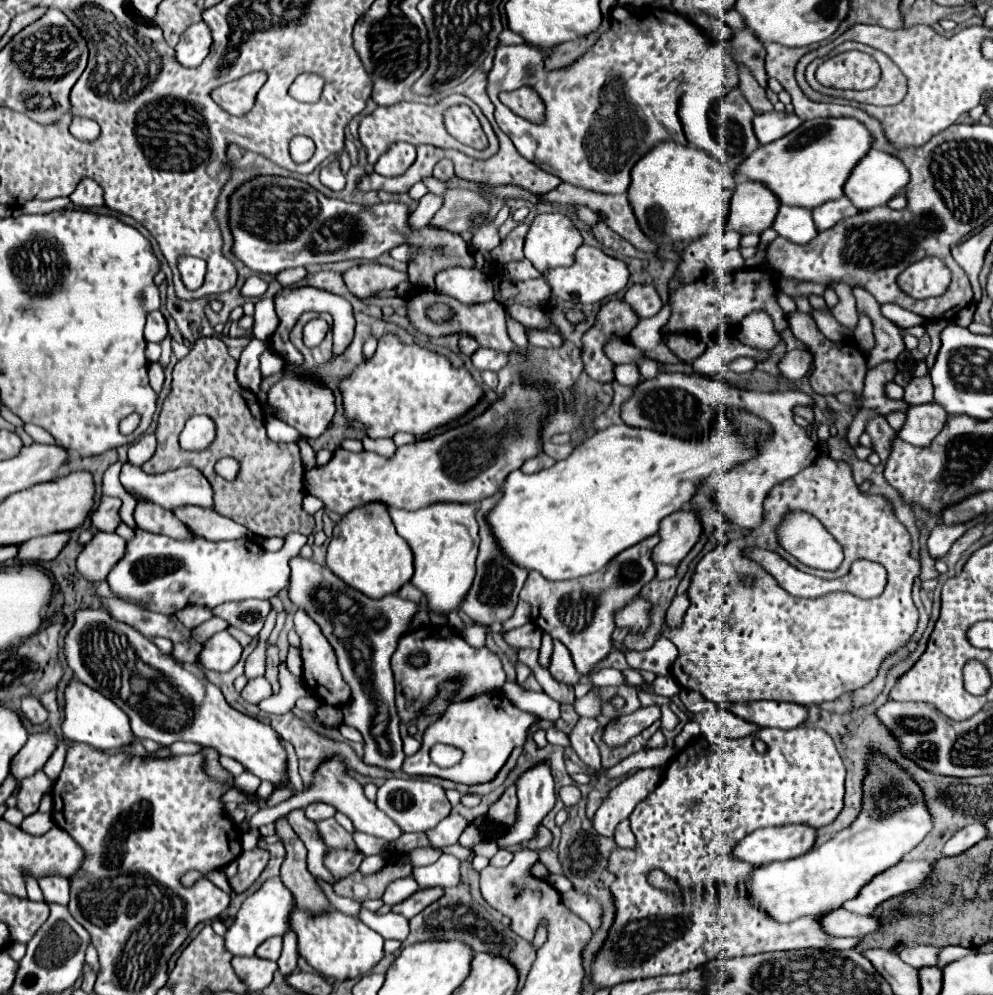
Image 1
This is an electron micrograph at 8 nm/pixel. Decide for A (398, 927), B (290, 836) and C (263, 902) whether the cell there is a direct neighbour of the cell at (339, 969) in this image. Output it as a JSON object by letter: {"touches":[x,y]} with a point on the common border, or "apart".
{"A":{"touches":[371,927]},"B":{"touches":[309,912]},"C":{"touches":[288,917]}}

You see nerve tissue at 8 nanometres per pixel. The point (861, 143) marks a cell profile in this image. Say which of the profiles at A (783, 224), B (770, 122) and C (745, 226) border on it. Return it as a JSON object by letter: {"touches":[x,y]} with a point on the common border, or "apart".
{"A":{"touches":[797,206]},"B":{"touches":[782,135]},"C":{"touches":[765,187]}}

